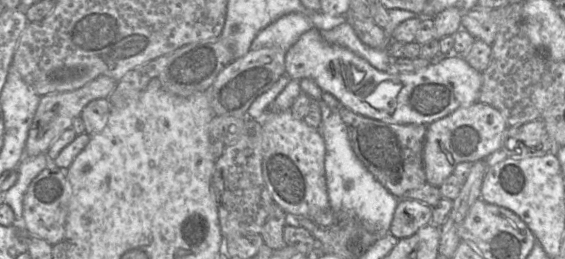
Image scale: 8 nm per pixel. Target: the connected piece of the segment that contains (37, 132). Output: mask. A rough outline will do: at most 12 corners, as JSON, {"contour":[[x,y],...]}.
{"contour":[[101,75],[83,87],[41,97],[25,145],[30,157],[52,143],[117,80]]}

